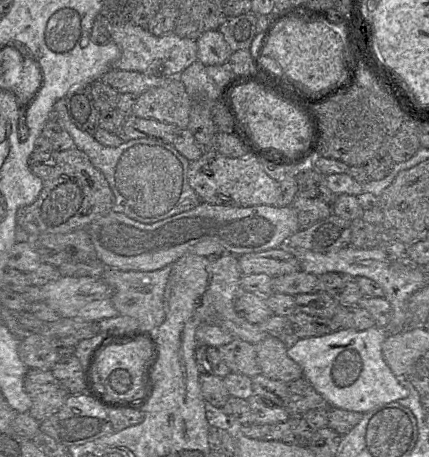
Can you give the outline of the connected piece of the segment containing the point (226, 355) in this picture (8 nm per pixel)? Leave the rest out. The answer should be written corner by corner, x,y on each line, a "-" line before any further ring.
234,338
230,343
218,347
218,352
230,372
250,378
261,374
256,361
255,345

